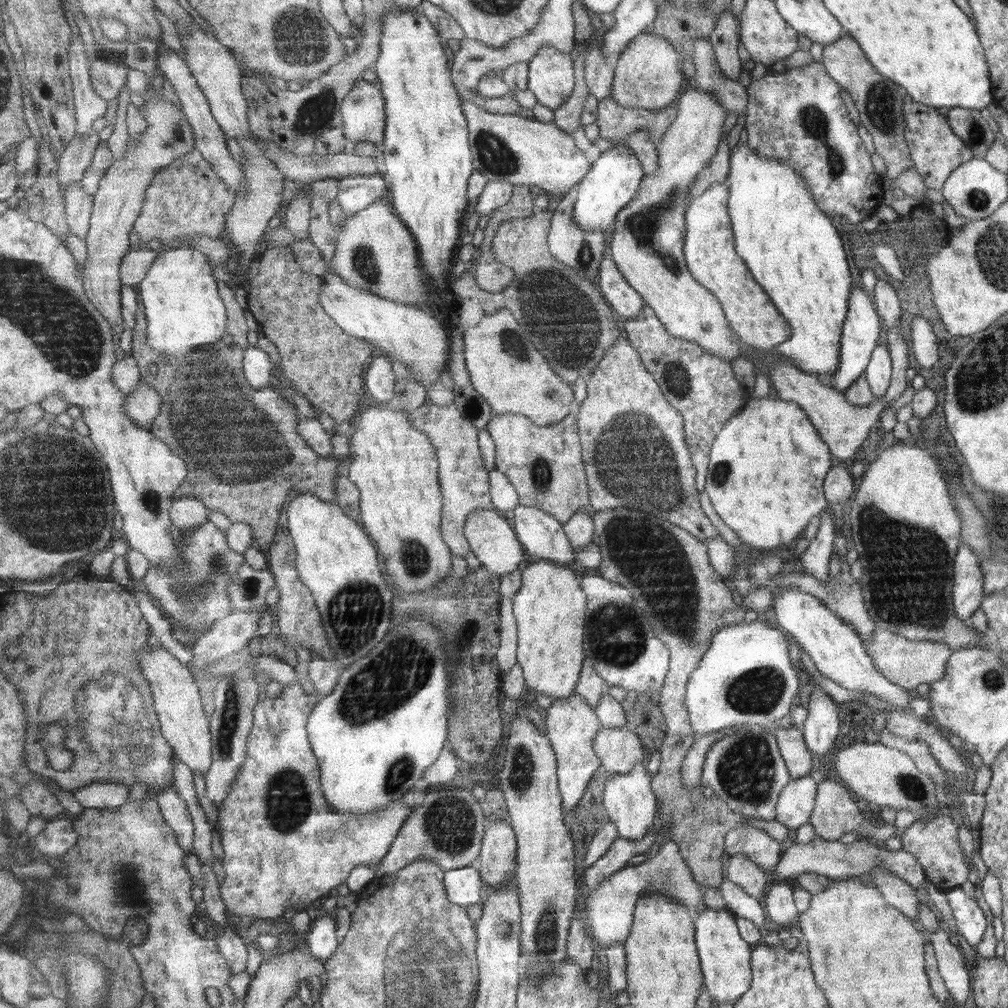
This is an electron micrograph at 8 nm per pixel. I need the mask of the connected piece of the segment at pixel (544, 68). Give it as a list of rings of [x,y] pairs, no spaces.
[[[544,46],[531,60],[530,90],[538,102],[557,111],[575,93],[576,54]]]

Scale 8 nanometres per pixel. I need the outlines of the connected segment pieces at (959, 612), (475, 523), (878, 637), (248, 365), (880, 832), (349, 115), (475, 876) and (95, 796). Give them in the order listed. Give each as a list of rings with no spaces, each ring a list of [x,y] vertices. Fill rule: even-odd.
[[[961,542],[953,564],[952,604],[954,614],[966,622],[981,606],[984,594],[978,556]]]
[[[476,510],[468,519],[467,537],[471,542],[473,552],[490,571],[504,576],[520,569],[520,564],[526,560],[527,550],[519,539],[516,529],[508,522],[503,512],[496,510]]]
[[[874,627],[872,635],[868,639],[864,639],[863,648],[875,667],[890,682],[909,689],[913,693],[918,684],[930,684],[935,680],[944,678],[948,660],[953,654],[946,643],[932,640],[912,640],[880,627]]]
[[[258,346],[246,349],[245,374],[254,388],[263,390],[276,384],[270,356]]]
[[[825,779],[817,784],[815,805],[810,815],[809,823],[812,825],[816,837],[828,841],[839,841],[839,838],[846,833],[860,831],[863,836],[867,836],[872,842],[882,845],[896,833],[895,824],[884,824],[884,819],[874,820],[874,822],[868,821],[861,812],[862,806],[852,798],[852,795],[849,793],[848,788],[844,787],[844,784]]]
[[[358,80],[342,110],[345,135],[351,144],[362,141],[384,144],[388,128],[388,109],[386,95],[378,82]]]
[[[479,865],[447,872],[447,890],[452,902],[460,906],[479,904],[484,898],[483,874]]]
[[[96,782],[74,792],[78,802],[88,808],[118,808],[128,804],[130,787],[118,782]]]

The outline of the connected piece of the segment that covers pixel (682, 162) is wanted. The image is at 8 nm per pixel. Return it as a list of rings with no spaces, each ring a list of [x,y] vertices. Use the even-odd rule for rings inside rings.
[[[692,83],[680,96],[678,119],[672,123],[662,143],[657,145],[660,169],[646,174],[636,201],[618,215],[612,233],[612,257],[620,270],[646,302],[656,310],[667,329],[676,337],[700,343],[700,347],[729,362],[738,356],[738,344],[732,344],[726,315],[711,290],[700,284],[686,258],[688,208],[694,200],[692,188],[716,154],[722,126],[728,116],[726,107],[716,95],[702,91]]]

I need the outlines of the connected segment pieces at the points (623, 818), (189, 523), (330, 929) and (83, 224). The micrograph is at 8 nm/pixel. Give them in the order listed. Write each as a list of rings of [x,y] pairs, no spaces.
[[[642,762],[628,773],[613,774],[605,784],[605,807],[608,810],[608,818],[614,821],[619,828],[622,838],[642,840],[651,832],[656,818],[660,801],[653,786],[652,773]]]
[[[184,496],[182,499],[176,499],[171,515],[176,526],[189,532],[210,520],[208,511],[207,505],[201,499]]]
[[[331,913],[319,918],[309,932],[307,943],[311,954],[316,955],[318,959],[328,962],[339,949],[340,940],[338,940],[338,922],[336,916]]]
[[[83,182],[70,184],[65,196],[68,206],[68,224],[70,224],[71,232],[76,237],[87,240],[92,228],[95,197],[86,192]]]

